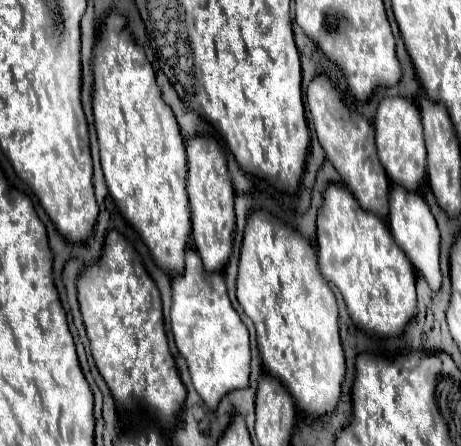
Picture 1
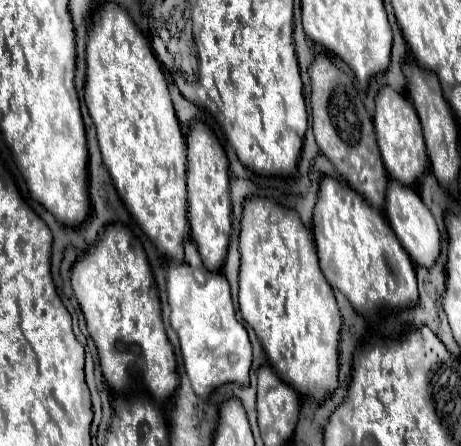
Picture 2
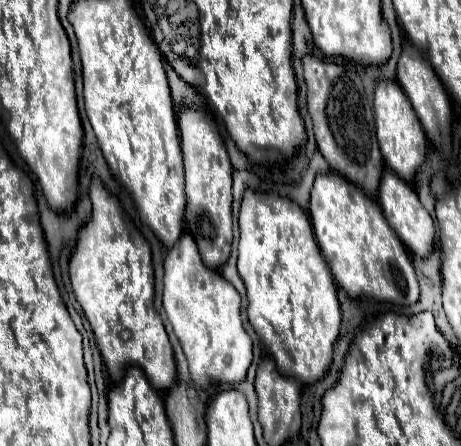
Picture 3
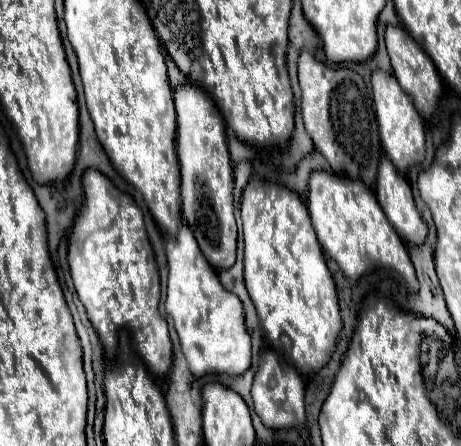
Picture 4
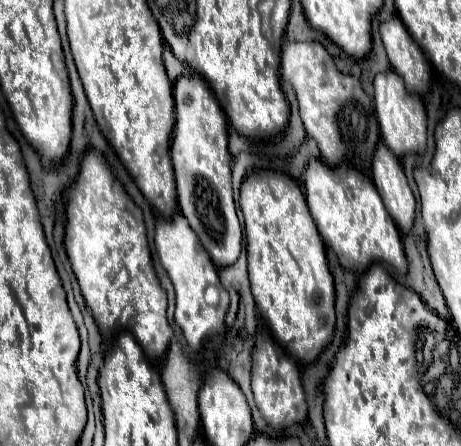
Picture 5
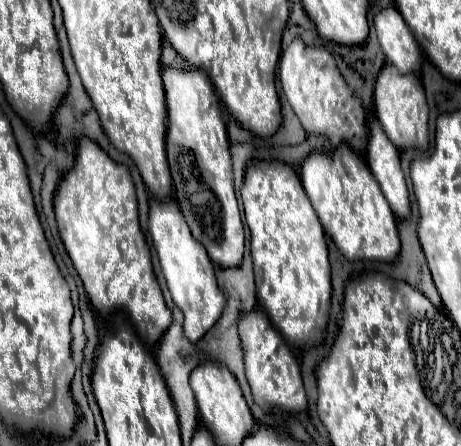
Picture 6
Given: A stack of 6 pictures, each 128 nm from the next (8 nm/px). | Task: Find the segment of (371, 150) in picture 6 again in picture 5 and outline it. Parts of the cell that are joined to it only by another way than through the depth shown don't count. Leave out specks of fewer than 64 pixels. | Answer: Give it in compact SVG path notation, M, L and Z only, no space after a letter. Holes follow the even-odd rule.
M378 142L378 148L374 152L372 160L372 180L374 186L378 188L382 202L400 228L400 232L410 232L414 224L414 210L416 210L416 200L414 194L408 186L408 180L404 176L402 164L388 148L384 148L384 142Z

